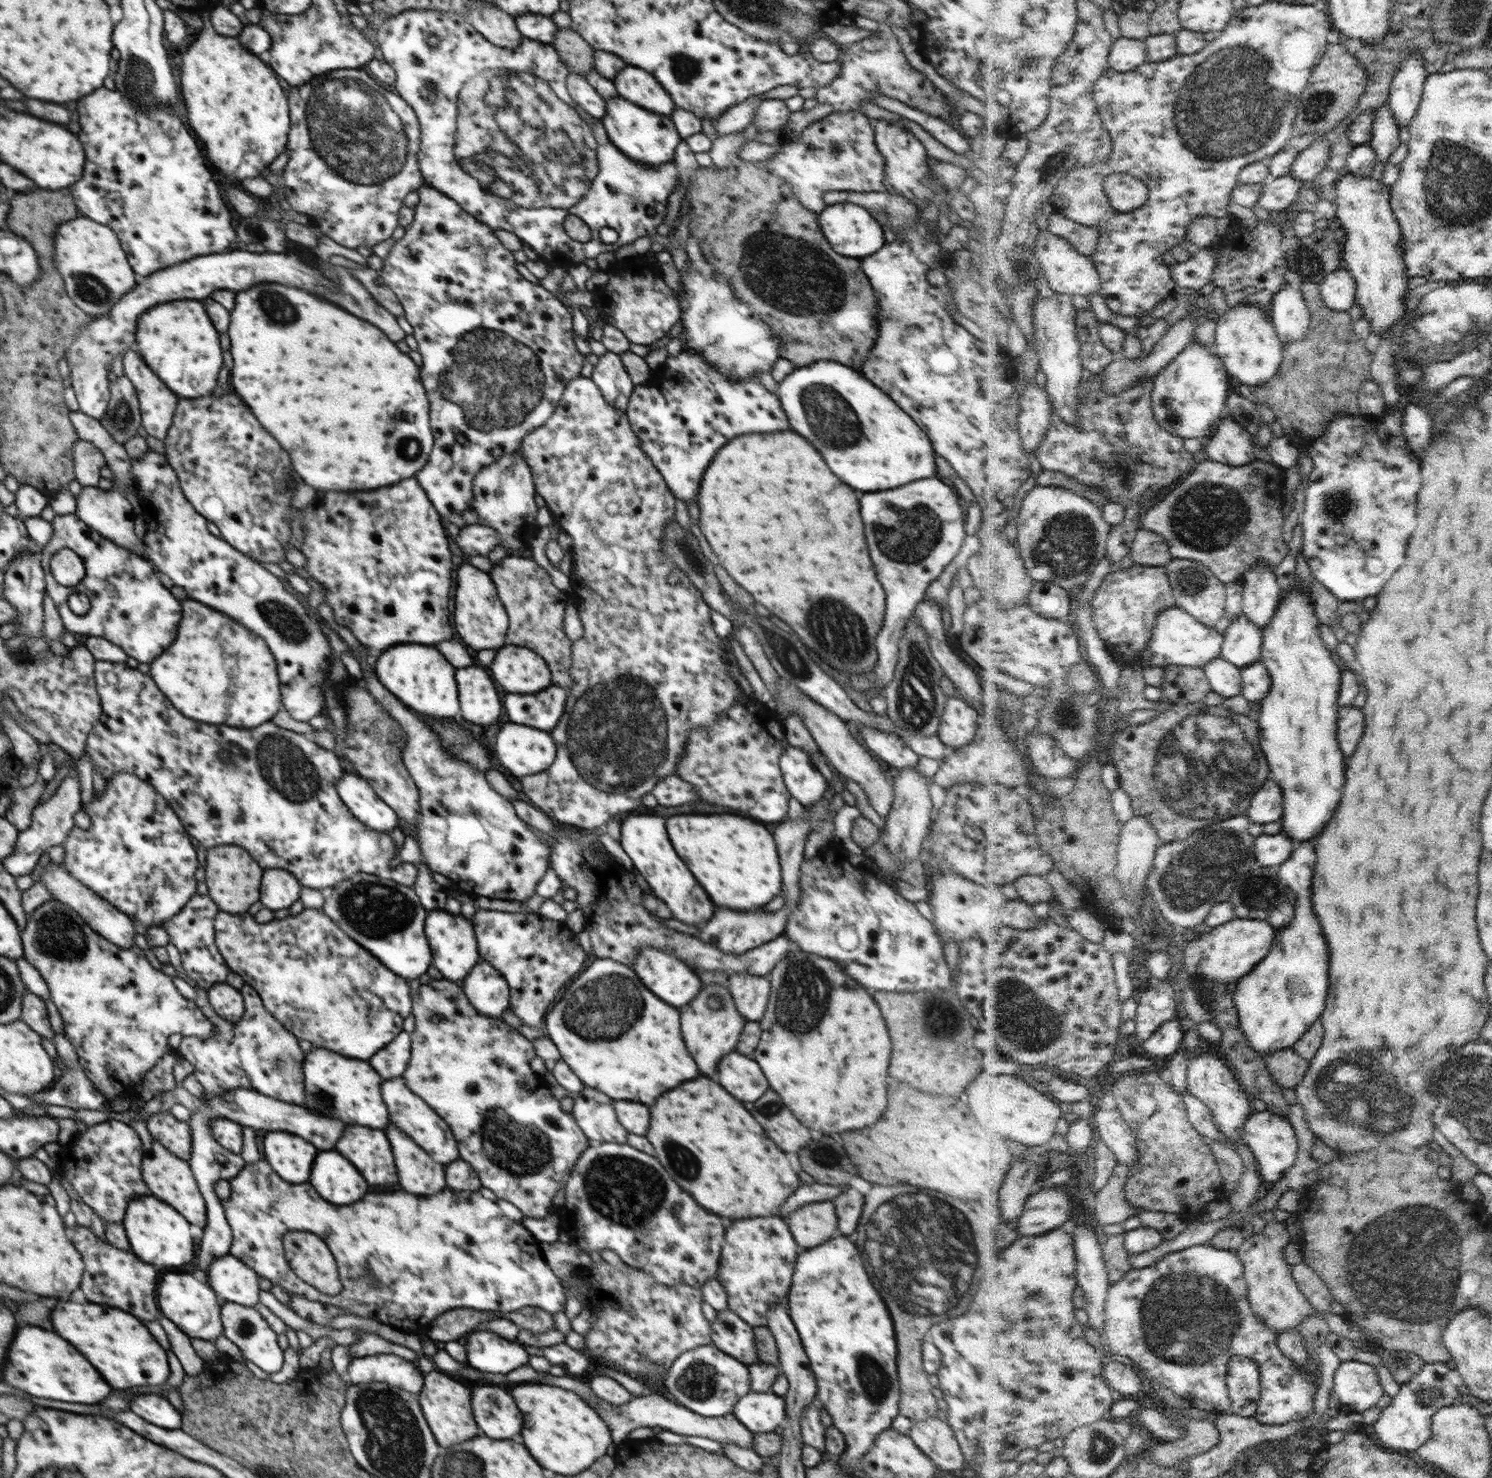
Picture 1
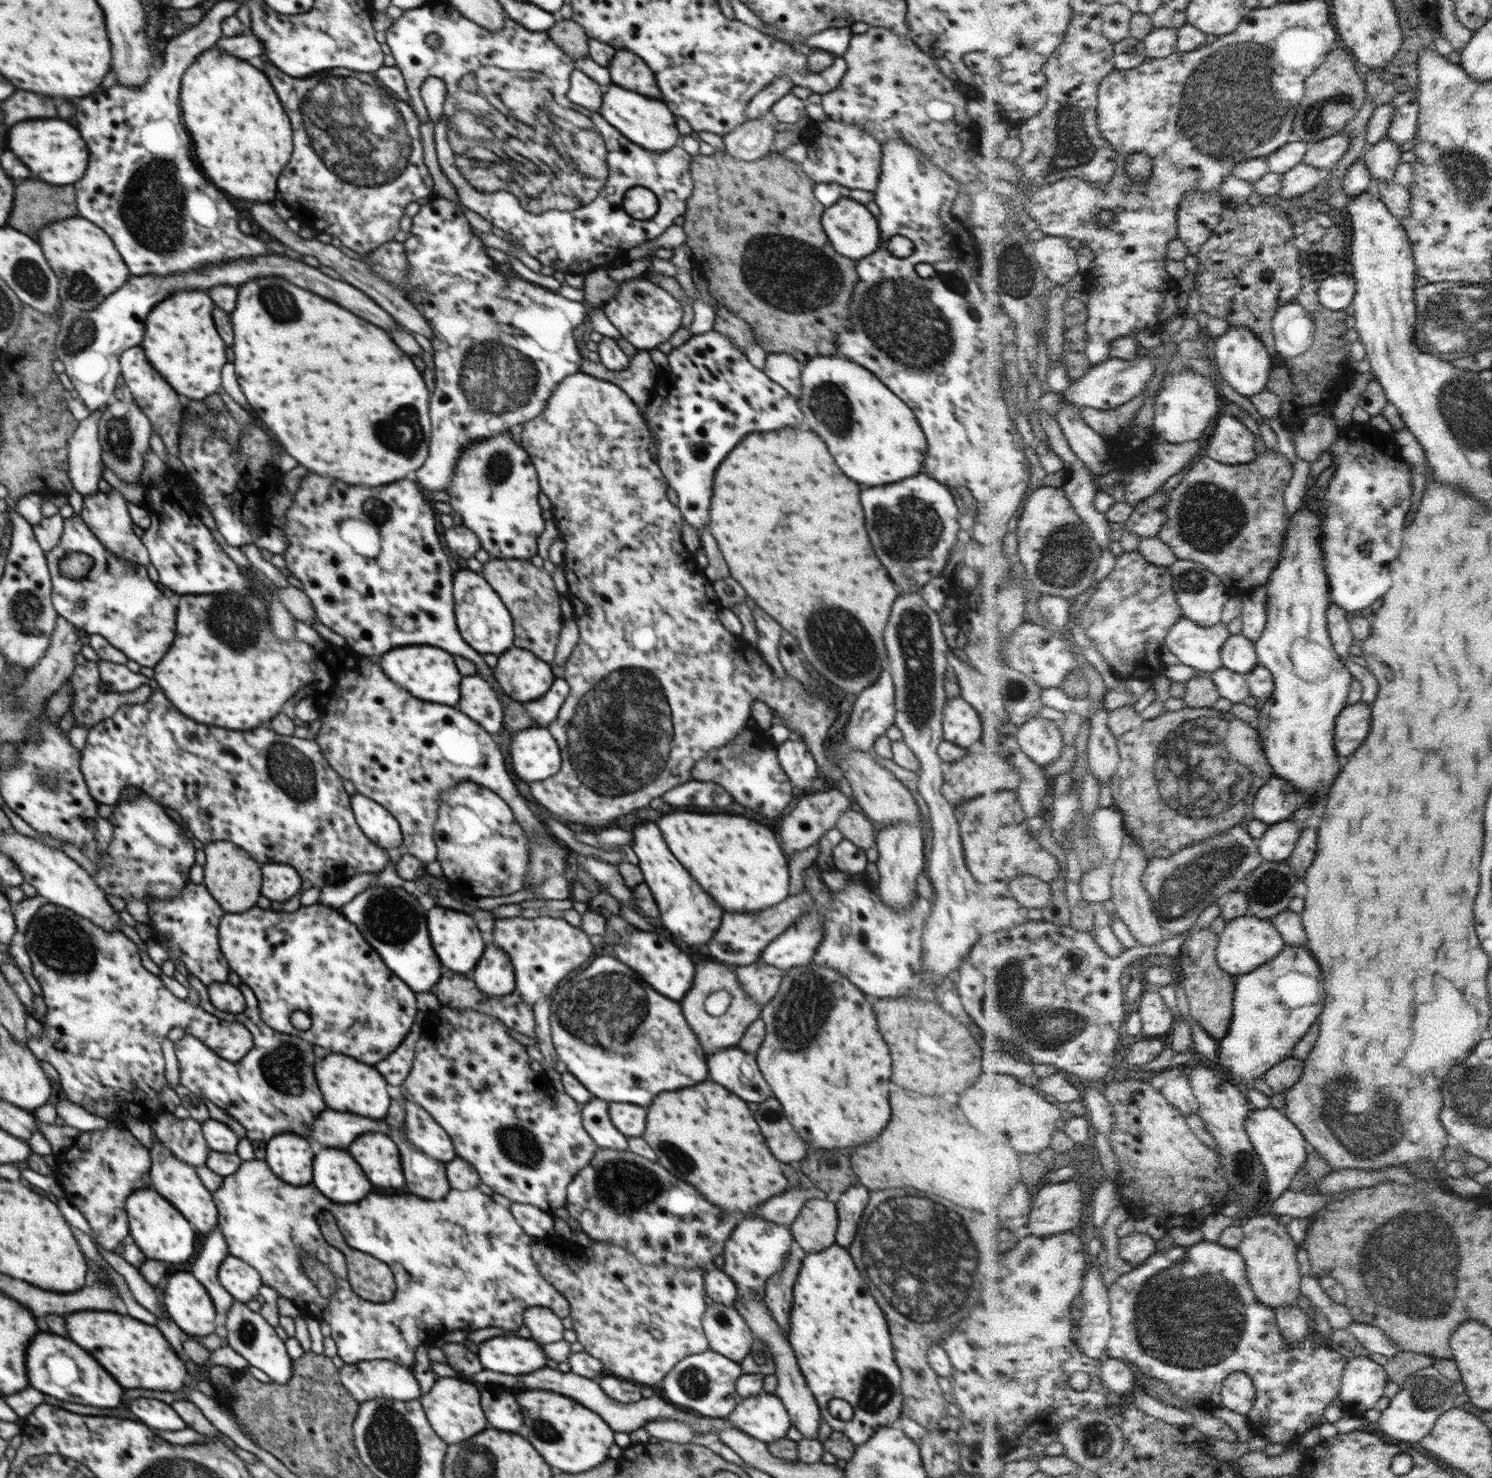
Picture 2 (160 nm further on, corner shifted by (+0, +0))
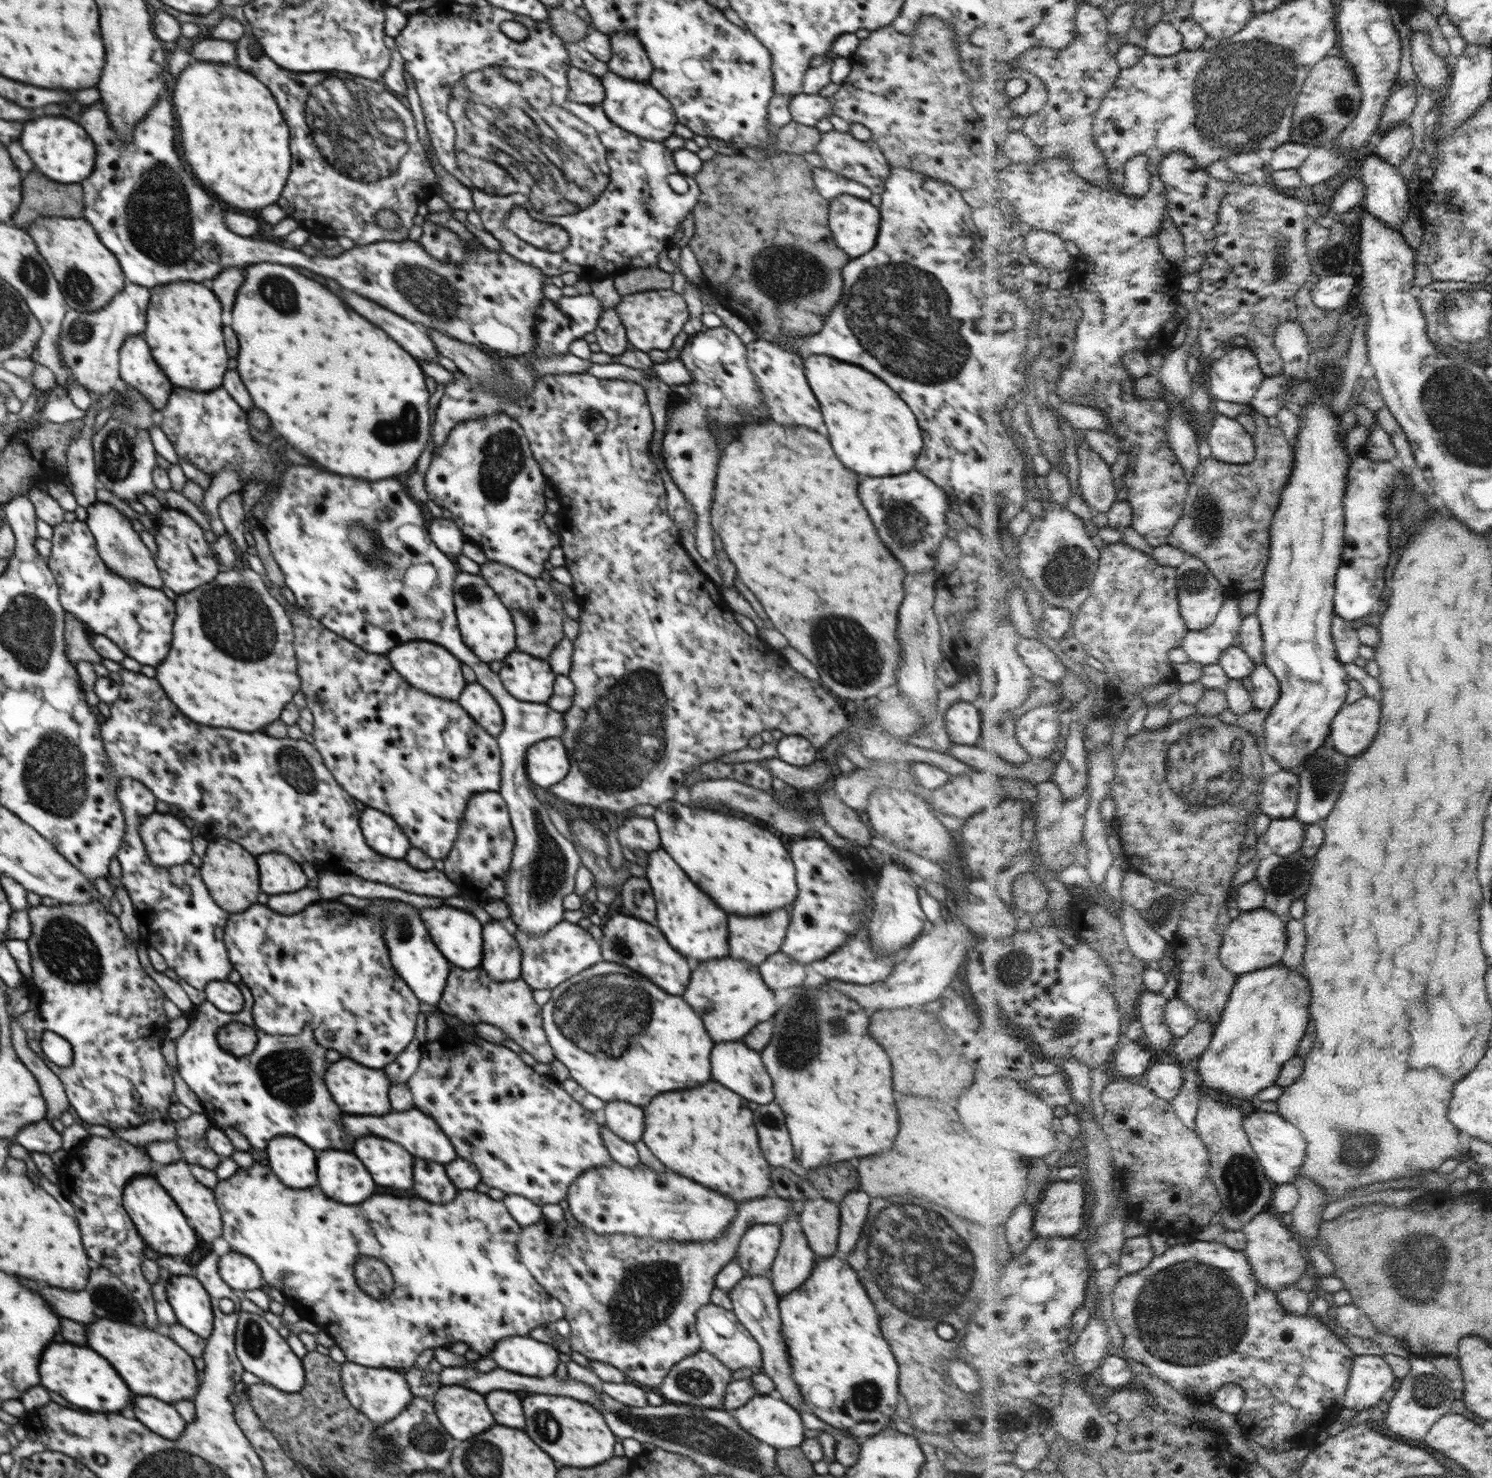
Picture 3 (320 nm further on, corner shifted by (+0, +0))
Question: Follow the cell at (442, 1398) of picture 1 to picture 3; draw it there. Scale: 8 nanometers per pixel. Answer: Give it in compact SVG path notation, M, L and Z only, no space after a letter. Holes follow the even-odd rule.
M442 1386L436 1394L434 1408L442 1426L456 1440L468 1440L494 1424L484 1396L468 1388Z

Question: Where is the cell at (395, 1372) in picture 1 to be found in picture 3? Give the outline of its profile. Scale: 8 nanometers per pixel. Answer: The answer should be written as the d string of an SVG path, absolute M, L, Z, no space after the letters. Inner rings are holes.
M348 1361L341 1364L341 1382L345 1397L375 1426L394 1420L414 1398L401 1370L370 1368Z

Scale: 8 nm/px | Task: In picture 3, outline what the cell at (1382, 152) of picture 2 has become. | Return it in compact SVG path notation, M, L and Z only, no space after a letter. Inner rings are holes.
M1374 150L1362 164L1362 179L1367 186L1365 206L1380 220L1400 230L1410 218L1412 196L1406 177Z

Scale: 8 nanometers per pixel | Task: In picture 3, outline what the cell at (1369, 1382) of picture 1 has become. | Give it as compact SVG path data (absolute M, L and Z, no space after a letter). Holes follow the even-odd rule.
M1357 1355L1345 1406L1360 1412L1377 1406L1394 1384L1396 1374L1383 1356Z

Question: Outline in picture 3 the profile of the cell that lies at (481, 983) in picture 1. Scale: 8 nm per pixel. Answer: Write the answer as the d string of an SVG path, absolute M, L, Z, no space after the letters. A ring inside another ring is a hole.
M492 920L483 925L483 961L481 967L490 975L492 980L499 983L521 978L521 948L516 937L512 934L512 927L498 920Z

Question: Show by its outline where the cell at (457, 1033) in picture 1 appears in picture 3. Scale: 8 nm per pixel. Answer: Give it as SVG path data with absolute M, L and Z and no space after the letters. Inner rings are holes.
M478 1033L476 1036L470 1034L468 1038L472 1042L476 1042L476 1046L478 1046L476 1054L480 1054L480 1058L486 1058L486 1060L470 1060L466 1066L460 1066L460 1058L446 1058L446 1042L426 1043L426 1050L421 1051L421 1059L417 1071L408 1079L407 1083L414 1099L415 1108L431 1116L439 1124L439 1127L446 1133L446 1136L448 1136L450 1142L454 1145L458 1157L476 1165L476 1168L481 1174L481 1182L484 1182L490 1188L499 1188L506 1195L524 1196L524 1198L534 1201L538 1206L558 1204L560 1200L567 1198L569 1187L584 1171L611 1164L612 1158L601 1137L601 1123L603 1122L603 1118L599 1112L586 1110L586 1108L580 1105L579 1102L576 1102L561 1087L560 1082L554 1084L554 1082L550 1082L546 1078L546 1075L537 1073L529 1065L526 1066L526 1063L520 1059L518 1053L512 1051L510 1048L504 1047L502 1044L487 1042L482 1037L479 1037Z

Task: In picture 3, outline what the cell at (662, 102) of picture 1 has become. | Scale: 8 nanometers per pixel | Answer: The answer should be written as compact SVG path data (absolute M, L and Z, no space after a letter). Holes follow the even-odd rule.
M618 31L609 36L611 42L611 59L607 62L609 69L618 76L649 82L653 64L639 36L632 31Z

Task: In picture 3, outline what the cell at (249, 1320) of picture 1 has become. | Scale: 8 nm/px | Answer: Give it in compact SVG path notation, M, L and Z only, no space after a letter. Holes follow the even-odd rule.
M240 1312L235 1332L235 1351L244 1370L252 1372L264 1383L278 1388L283 1394L302 1391L305 1380L302 1359L290 1349L286 1339L268 1324L264 1317Z

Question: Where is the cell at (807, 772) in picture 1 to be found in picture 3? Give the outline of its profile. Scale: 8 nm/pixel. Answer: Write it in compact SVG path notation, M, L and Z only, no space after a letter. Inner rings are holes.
M784 735L776 745L778 758L791 766L804 767L818 758L817 748L800 735Z

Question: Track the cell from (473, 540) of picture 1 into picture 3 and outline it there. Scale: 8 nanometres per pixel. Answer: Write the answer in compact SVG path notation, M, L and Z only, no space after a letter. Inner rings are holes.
M448 515L430 520L427 527L432 542L444 554L453 558L462 555L462 546L465 542L470 541Z

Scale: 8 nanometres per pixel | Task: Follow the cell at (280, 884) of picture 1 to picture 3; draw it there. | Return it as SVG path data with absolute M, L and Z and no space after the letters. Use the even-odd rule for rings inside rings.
M267 852L258 856L257 864L260 866L260 888L266 894L291 893L307 887L309 880L302 866L288 855Z

